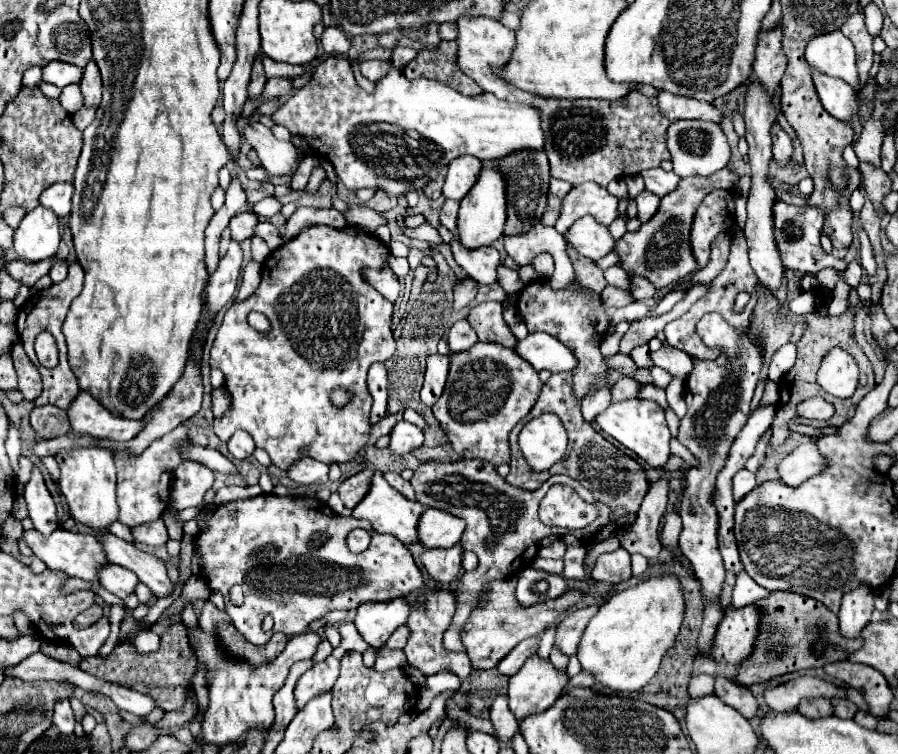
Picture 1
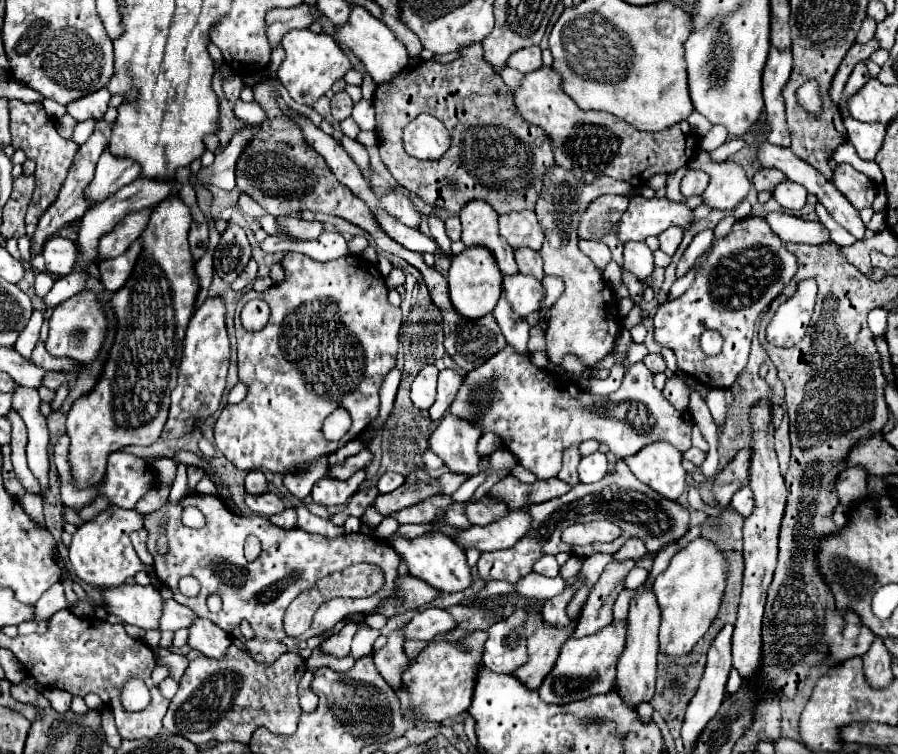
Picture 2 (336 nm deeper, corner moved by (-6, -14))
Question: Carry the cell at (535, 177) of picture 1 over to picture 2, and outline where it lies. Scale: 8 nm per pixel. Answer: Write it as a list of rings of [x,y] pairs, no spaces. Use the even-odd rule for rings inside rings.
[[[472,44],[460,50],[460,58],[450,64],[426,60],[418,66],[402,70],[396,80],[380,84],[376,88],[372,104],[376,110],[376,136],[380,142],[378,148],[382,162],[398,184],[420,196],[432,208],[442,208],[458,214],[464,204],[472,200],[484,200],[498,214],[508,214],[512,210],[534,210],[542,190],[542,176],[554,166],[550,140],[542,128],[526,122],[524,118],[520,118],[518,110],[514,110],[510,88],[502,82],[498,74],[494,74],[490,64],[484,60],[480,44]],[[420,112],[436,116],[450,132],[452,144],[440,160],[406,160],[406,150],[402,146],[402,130]]]

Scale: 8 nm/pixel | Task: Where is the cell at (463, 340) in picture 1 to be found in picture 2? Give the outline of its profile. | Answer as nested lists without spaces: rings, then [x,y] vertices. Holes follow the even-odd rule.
[[[442,370],[440,376],[438,376],[438,394],[436,394],[436,402],[434,406],[430,406],[428,414],[430,414],[430,420],[440,420],[444,416],[444,412],[450,408],[458,388],[462,384],[462,378],[458,372],[454,370]]]

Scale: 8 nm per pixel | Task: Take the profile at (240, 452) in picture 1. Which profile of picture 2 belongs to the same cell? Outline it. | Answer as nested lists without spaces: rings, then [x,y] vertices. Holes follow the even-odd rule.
[[[252,470],[246,476],[246,492],[252,496],[260,496],[268,492],[268,482],[260,470]]]

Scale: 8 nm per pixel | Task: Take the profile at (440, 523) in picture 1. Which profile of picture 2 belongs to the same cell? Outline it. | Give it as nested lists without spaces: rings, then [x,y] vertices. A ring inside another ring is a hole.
[[[510,510],[504,518],[494,520],[488,526],[472,526],[468,530],[460,530],[456,542],[462,548],[478,548],[480,552],[506,550],[524,538],[530,532],[532,516],[526,510]]]

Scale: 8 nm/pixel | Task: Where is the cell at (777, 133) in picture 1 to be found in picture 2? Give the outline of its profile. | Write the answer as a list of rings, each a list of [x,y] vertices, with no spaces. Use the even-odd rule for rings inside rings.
[[[782,182],[776,186],[776,190],[772,192],[772,196],[776,198],[776,202],[784,208],[784,210],[802,210],[806,204],[806,188],[794,182]]]

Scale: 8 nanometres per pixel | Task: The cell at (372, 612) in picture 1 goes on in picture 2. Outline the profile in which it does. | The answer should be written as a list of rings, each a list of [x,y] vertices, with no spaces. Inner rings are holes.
[[[428,608],[424,612],[418,612],[402,630],[406,632],[406,638],[414,640],[432,640],[438,634],[450,632],[456,628],[456,620],[440,608]]]

